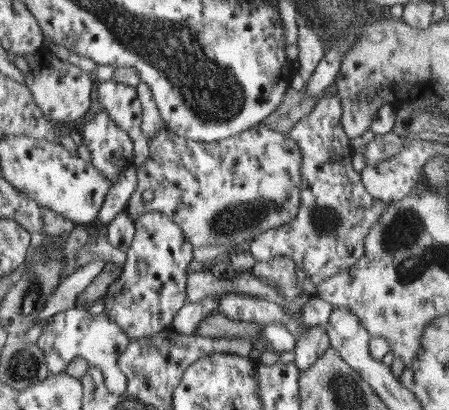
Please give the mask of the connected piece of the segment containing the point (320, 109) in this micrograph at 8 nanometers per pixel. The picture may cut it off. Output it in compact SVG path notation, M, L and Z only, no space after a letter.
M333 90L327 91L310 114L289 130L288 135L296 141L304 156L300 167L299 214L290 223L258 235L250 243L250 251L257 262L288 256L315 285L359 262L366 250L368 231L392 203L372 197L364 188L360 174L352 168L354 150L342 126L341 104Z

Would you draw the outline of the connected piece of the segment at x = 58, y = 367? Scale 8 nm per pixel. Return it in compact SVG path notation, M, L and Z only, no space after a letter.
M76 307L46 318L46 324L38 339L38 347L44 351L44 356L47 356L48 368L51 368L53 374L66 372L72 360L82 357L89 362L90 367L100 367L100 371L106 377L107 388L118 394L124 392L127 380L117 362L128 343L130 338L124 334L124 330L110 322L106 314L102 312L100 315L92 315L88 308L78 310Z

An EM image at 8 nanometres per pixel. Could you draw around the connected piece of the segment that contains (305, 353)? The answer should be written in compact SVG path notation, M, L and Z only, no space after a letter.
M312 326L304 336L295 340L295 364L298 368L310 368L330 348L327 332L320 326Z

